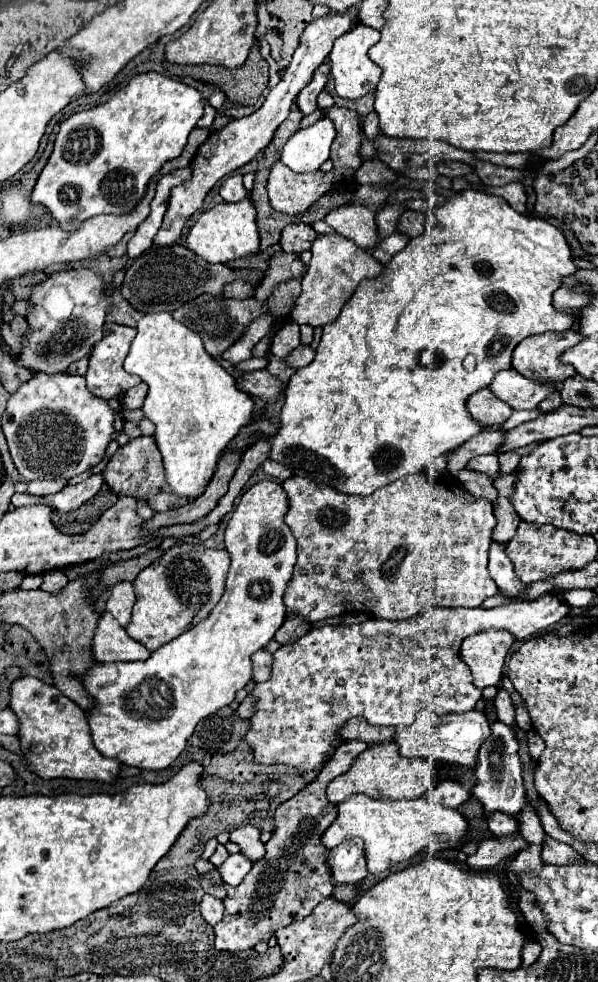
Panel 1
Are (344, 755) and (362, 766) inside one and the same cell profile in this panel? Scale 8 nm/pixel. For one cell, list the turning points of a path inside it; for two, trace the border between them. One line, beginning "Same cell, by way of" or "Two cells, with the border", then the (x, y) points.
Two cells, with the border (337, 805), (331, 804), (327, 800), (326, 791), (329, 782), (347, 772), (353, 760), (361, 752), (364, 752), (368, 745)

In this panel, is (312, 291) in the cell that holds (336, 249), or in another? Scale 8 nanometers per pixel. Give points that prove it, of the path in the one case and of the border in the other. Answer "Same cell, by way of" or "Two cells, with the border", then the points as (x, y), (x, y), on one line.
Same cell, by way of (326, 272)

